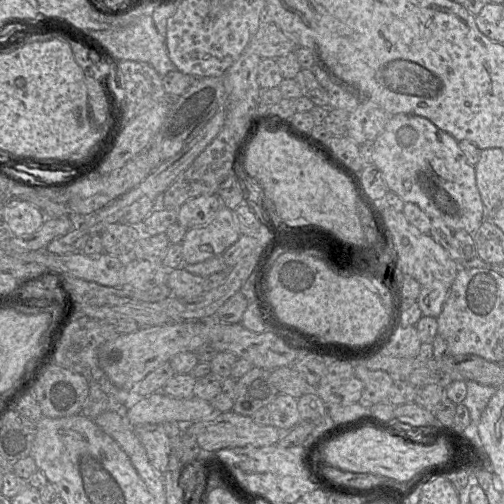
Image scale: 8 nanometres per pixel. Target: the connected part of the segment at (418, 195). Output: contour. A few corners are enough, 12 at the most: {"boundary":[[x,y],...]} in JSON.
{"boundary":[[396,114],[370,144],[390,191],[474,233],[475,166],[427,118]]}

